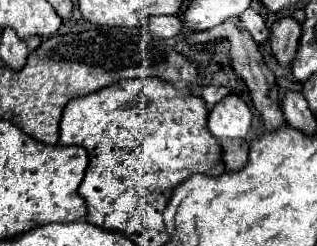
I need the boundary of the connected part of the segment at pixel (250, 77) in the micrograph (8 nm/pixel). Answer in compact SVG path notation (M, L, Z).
M229 17L227 21L223 21L221 25L217 25L215 29L211 31L203 31L203 33L193 33L185 38L188 44L205 43L205 41L211 41L213 37L225 37L231 41L231 63L233 63L233 69L235 73L247 83L249 87L249 93L251 93L251 99L253 99L253 105L257 107L257 111L261 113L263 117L263 123L267 129L277 129L283 125L285 117L283 117L283 111L281 111L281 105L279 105L279 85L275 83L275 75L267 69L261 53L259 53L259 45L253 41L253 37L239 25L239 19L235 17Z

